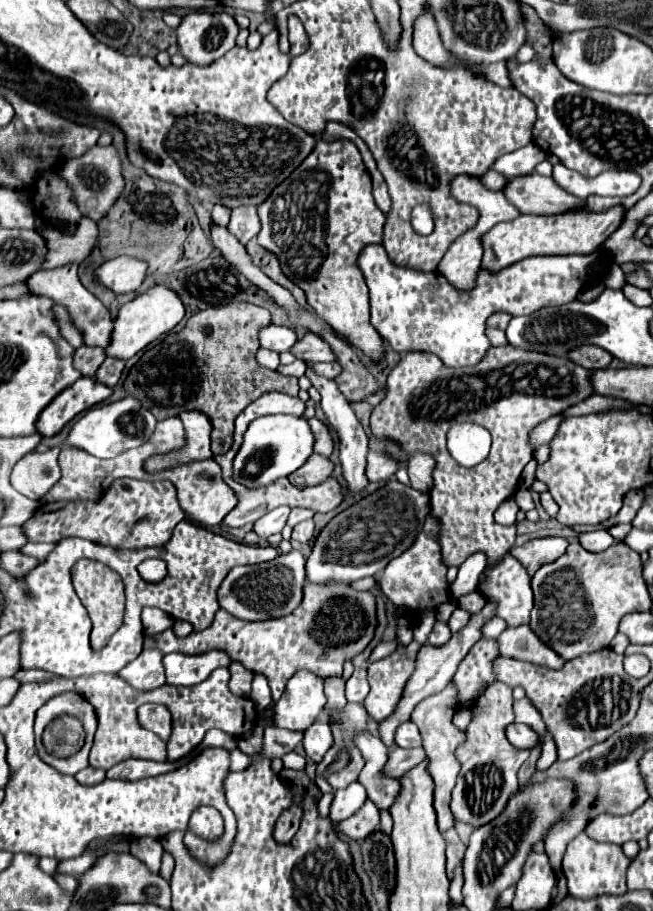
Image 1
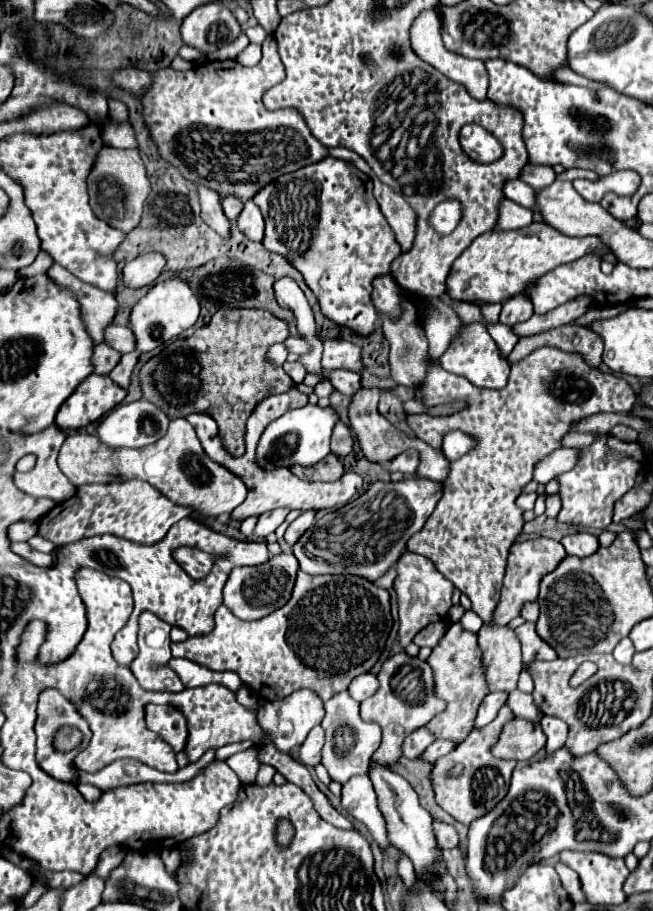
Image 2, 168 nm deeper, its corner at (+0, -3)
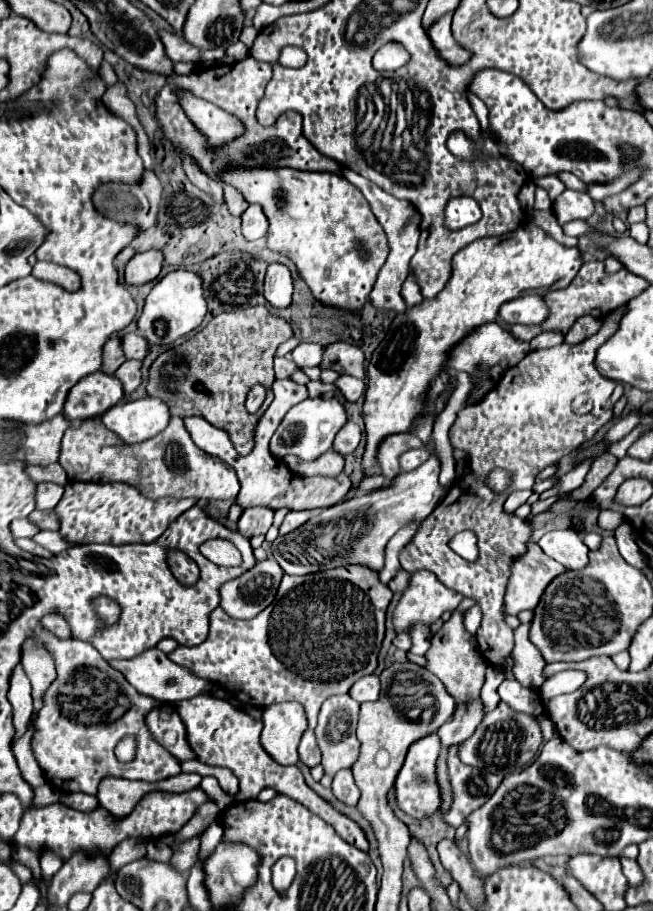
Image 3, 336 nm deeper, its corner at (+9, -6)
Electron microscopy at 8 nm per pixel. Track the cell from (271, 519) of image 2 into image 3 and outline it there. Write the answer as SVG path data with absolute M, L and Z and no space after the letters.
M264 506L248 508L248 510L244 510L242 518L238 520L238 532L246 538L266 534L268 528L272 526L272 518L274 518L274 510L268 510Z

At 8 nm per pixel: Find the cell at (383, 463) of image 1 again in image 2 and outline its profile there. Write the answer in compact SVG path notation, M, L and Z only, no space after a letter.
M409 449L409 451L403 451L401 455L397 455L393 461L389 461L385 467L387 467L387 471L401 471L401 473L413 475L417 471L417 465L419 465L419 455L417 455L417 451Z

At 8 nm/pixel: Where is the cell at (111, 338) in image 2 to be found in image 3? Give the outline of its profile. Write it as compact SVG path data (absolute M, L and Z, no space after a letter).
M136 332L124 334L124 336L120 338L120 346L122 346L126 358L142 360L142 358L146 356L146 352L148 352L148 344L146 344L144 338L142 338L140 334L136 334Z

